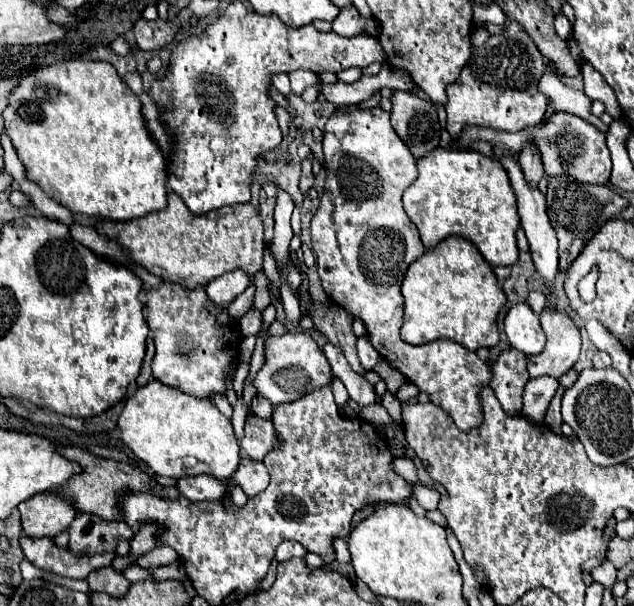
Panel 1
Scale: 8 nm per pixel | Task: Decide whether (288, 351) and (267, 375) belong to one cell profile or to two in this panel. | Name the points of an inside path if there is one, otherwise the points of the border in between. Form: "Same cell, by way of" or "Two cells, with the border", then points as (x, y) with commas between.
Same cell, by way of (275, 361)

